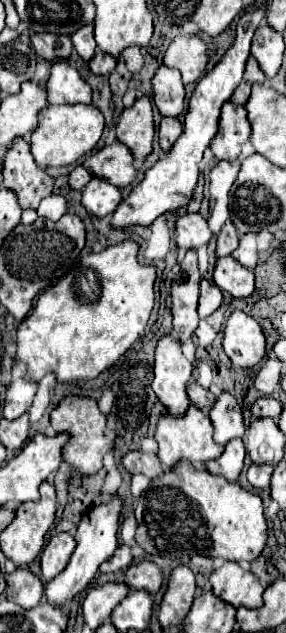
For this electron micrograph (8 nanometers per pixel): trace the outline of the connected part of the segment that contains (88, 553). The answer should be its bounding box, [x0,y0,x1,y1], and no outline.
[45,494,123,604]

